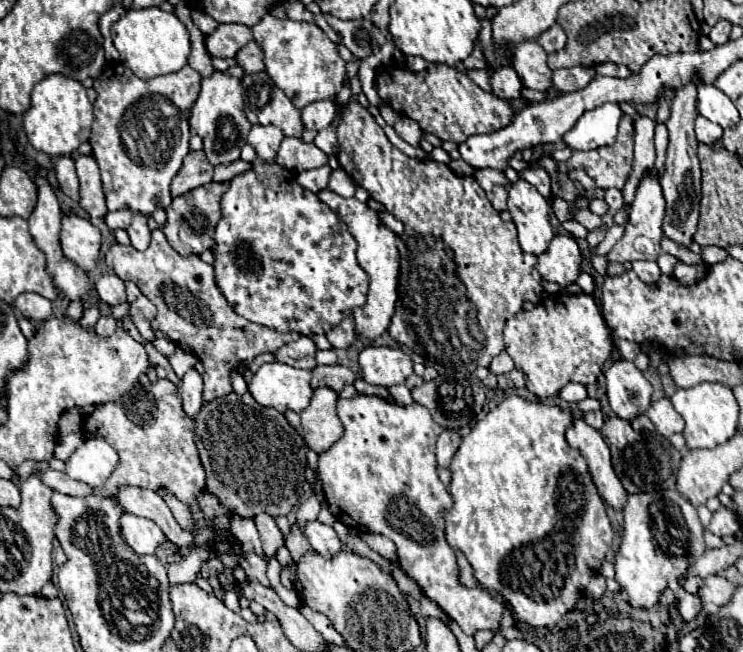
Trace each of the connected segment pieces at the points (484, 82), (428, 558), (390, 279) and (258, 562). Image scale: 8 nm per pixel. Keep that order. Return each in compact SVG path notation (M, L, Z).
M464 67L459 68L459 70L467 74L474 82L481 87L484 91L491 92L491 86L489 85L489 75L487 69L481 70L469 70Z
M375 395L337 399L337 413L345 427L345 433L337 443L333 443L325 453L319 455L317 469L331 513L351 529L357 529L361 533L381 533L389 537L397 545L397 555L407 575L417 581L421 591L429 599L433 599L463 629L465 635L475 635L481 629L497 629L501 613L505 609L503 603L499 603L489 591L481 587L467 589L459 585L455 551L445 541L443 515L447 509L451 509L453 499L447 487L437 477L435 441L443 427L435 425L429 409L419 403L405 407Z
M323 189L317 193L323 203L327 203L341 219L347 223L349 231L357 239L357 259L359 265L367 271L371 283L369 283L369 293L367 293L367 303L363 307L353 309L353 319L357 333L377 339L381 333L387 331L393 311L395 311L395 301L397 301L397 279L399 279L399 251L397 251L397 235L379 219L379 213L373 211L369 205L357 201L357 199L345 199L337 195L331 189Z
M243 553L241 559L239 559L239 565L245 569L245 575L247 579L251 581L259 581L261 585L271 585L267 575L265 575L265 567L267 567L267 561L259 555L253 555L253 553Z

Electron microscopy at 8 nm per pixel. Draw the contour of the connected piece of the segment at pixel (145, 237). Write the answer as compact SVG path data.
M135 213L133 215L133 223L129 225L127 229L129 237L131 237L131 245L139 251L147 249L149 247L149 241L151 241L151 229L147 227L147 215L143 213Z

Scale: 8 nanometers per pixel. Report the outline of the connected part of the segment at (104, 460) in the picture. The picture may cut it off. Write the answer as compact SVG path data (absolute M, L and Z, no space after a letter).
M87 439L65 461L67 475L91 487L103 487L119 463L115 449L103 439Z

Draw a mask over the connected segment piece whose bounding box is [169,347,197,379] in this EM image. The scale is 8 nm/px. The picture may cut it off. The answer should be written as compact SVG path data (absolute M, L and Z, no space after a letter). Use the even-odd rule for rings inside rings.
M177 347L175 355L169 357L169 363L171 363L173 371L177 373L177 377L181 379L187 373L187 369L191 369L191 365L197 363L197 357L193 357L193 353L187 353L187 351L183 351L183 349Z

